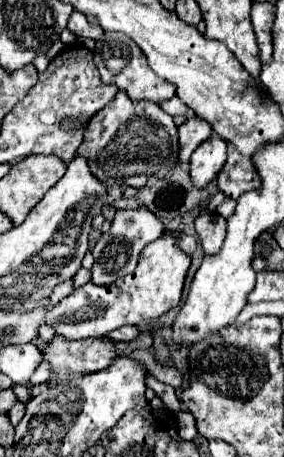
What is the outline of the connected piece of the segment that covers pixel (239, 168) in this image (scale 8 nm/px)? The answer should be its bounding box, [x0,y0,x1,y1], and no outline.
[217,145,261,199]

